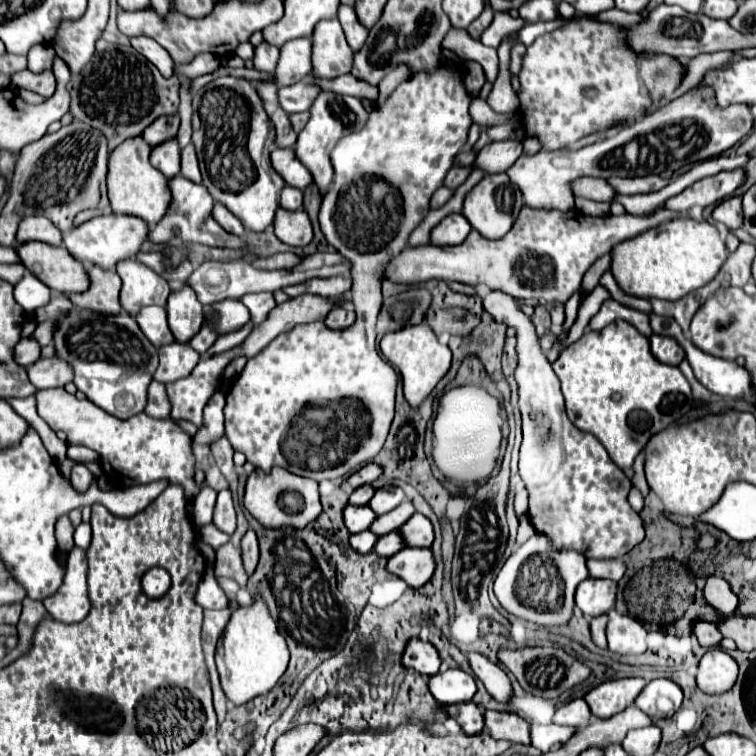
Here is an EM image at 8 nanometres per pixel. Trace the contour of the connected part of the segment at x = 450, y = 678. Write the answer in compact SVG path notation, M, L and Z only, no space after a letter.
M455 668L433 674L429 678L429 692L435 696L439 704L459 704L469 702L477 692L477 686L473 676Z

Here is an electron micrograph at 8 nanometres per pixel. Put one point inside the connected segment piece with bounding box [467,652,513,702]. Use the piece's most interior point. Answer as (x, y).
(497, 683)

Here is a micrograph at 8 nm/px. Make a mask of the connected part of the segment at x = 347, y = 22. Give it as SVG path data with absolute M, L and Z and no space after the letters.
M345 4L339 6L339 22L341 22L341 26L343 26L343 32L345 32L345 36L347 36L349 46L357 52L357 50L365 44L365 38L367 38L367 34L369 34L367 28L363 28L363 26L359 24L359 20L357 20L357 16L355 16L355 10L349 8L349 6L345 6Z

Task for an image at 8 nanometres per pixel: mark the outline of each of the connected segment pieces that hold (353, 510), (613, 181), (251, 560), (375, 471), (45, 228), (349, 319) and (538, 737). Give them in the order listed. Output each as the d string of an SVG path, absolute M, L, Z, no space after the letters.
M347 504L343 508L343 522L345 522L345 528L351 534L367 530L373 520L375 520L375 514L373 514L373 510L369 510L369 506L351 506L351 504Z
M643 176L643 178L609 178L609 186L619 194L647 194L661 190L669 180L659 176Z
M251 528L241 538L241 556L243 556L245 572L253 574L253 570L257 566L257 558L259 558L259 544L257 544L257 536Z
M365 464L361 470L357 470L355 474L351 474L345 480L345 484L349 484L351 488L357 488L357 486L363 486L363 484L371 484L379 476L381 476L381 466L377 466L377 464Z
M27 216L19 222L17 246L27 240L39 240L53 246L61 246L61 230L45 216Z
M351 302L345 304L345 306L341 306L341 308L331 310L331 312L327 314L327 318L325 318L325 324L327 324L329 328L333 328L333 330L347 328L347 326L351 326L353 322L355 322L355 310L353 310Z
M531 724L531 746L541 750L541 752L549 752L549 750L557 750L559 746L563 746L571 736L573 736L573 728L569 726L557 726L557 724Z

